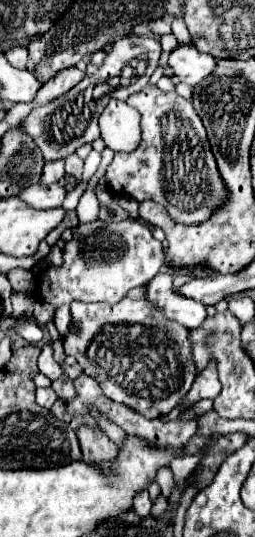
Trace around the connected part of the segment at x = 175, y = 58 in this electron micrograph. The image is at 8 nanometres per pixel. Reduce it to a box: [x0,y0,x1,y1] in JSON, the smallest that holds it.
[169,46,217,86]

